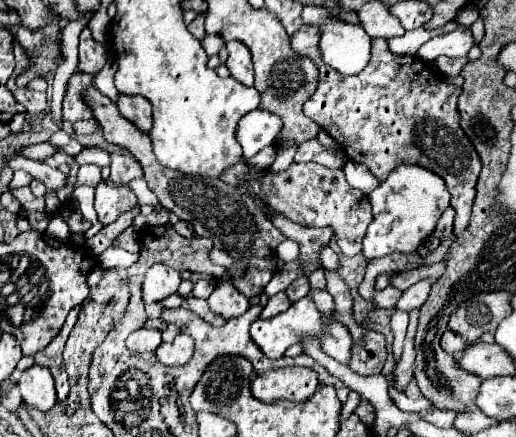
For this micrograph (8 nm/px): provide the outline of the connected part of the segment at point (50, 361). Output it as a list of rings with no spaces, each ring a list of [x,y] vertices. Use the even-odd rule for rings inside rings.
[[[76,305],[70,313],[68,313],[68,319],[64,323],[64,327],[60,329],[60,333],[48,343],[46,349],[42,349],[40,353],[34,355],[36,363],[38,365],[44,365],[52,371],[54,375],[54,381],[56,381],[56,393],[58,393],[58,399],[66,397],[68,395],[68,377],[66,377],[66,371],[64,371],[64,359],[62,359],[62,351],[64,351],[64,345],[68,341],[68,335],[74,327],[74,323],[78,321],[78,315],[82,311],[82,305]]]

